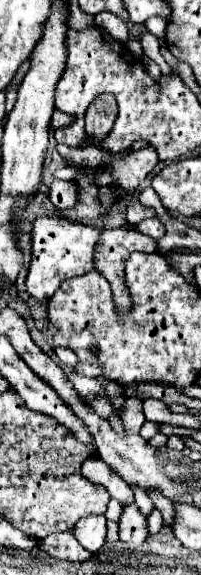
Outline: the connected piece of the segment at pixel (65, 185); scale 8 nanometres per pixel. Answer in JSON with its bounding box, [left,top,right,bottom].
[46,180,78,210]

